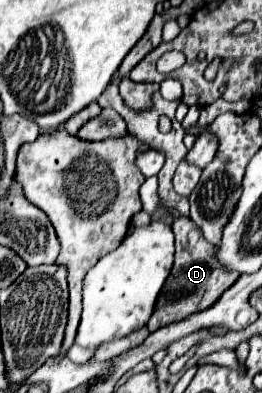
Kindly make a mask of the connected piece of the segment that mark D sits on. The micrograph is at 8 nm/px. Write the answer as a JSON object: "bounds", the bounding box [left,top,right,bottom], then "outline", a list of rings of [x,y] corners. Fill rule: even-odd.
{"bounds":[146,215,238,331],"outline":[[[184,215],[174,219],[172,231],[176,235],[176,259],[174,259],[170,279],[166,281],[166,287],[162,289],[162,295],[158,297],[154,315],[146,323],[148,331],[156,331],[158,327],[162,327],[166,323],[184,319],[194,311],[202,311],[202,309],[210,307],[210,303],[214,303],[230,287],[230,283],[234,283],[238,277],[238,273],[224,273],[218,267],[218,261],[212,257],[214,245],[210,245],[204,239],[202,231],[198,231],[198,225],[192,219],[188,219]]]}

